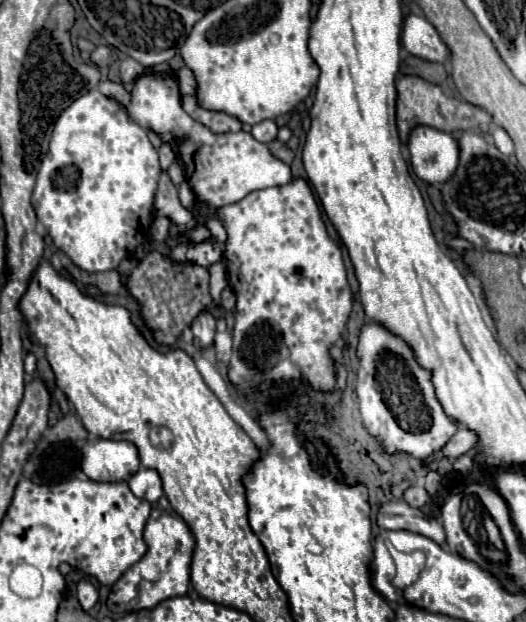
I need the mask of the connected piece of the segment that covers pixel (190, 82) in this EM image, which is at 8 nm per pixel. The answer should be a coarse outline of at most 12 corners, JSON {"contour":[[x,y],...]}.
{"contour":[[191,70],[175,72],[182,96],[196,93],[197,82]]}

